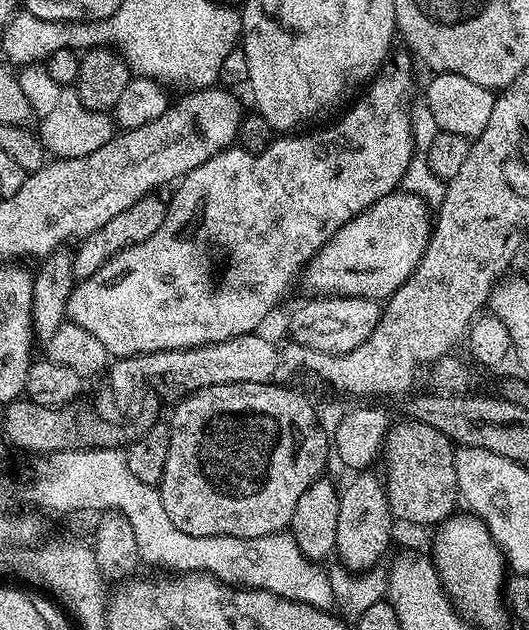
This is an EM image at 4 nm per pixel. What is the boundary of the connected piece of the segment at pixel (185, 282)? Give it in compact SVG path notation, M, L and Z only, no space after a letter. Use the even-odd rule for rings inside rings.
M403 52L404 54L397 53L394 54L395 62L393 62L393 57L390 63L382 66L378 76L366 86L365 92L354 102L356 105L336 125L331 125L328 129L319 129L316 133L303 131L298 135L276 136L274 138L276 141L268 149L261 150L260 153L250 153L247 149L239 149L240 147L225 149L213 159L201 163L201 167L197 167L192 173L188 173L178 182L179 190L176 191L175 198L169 201L169 208L161 227L157 227L157 231L153 235L149 235L149 239L131 246L130 249L122 249L115 257L110 257L96 273L82 278L74 286L67 300L67 317L70 324L85 327L85 331L97 335L97 339L103 344L105 351L115 359L140 357L146 353L160 353L170 349L195 349L198 345L216 345L246 333L256 332L260 328L258 325L278 307L279 300L290 291L291 284L294 281L296 284L300 280L303 270L307 268L315 252L337 230L345 227L345 223L349 223L349 219L353 219L358 213L365 211L377 199L396 192L400 188L405 171L416 153L415 137L411 134L411 113L407 110L407 96L411 93L412 58L406 52ZM207 241L211 245L219 244L223 248L224 255L227 256L227 270L223 273L224 281L219 281L216 285L207 281Z

